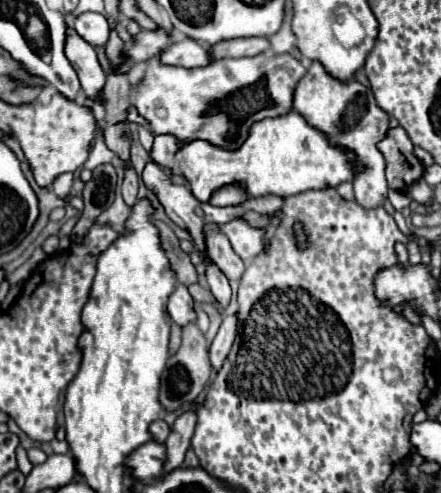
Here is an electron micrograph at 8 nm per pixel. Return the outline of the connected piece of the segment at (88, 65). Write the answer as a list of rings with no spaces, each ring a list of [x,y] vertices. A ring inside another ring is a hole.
[[[72,26],[66,28],[66,58],[70,58],[70,64],[74,66],[86,96],[98,96],[104,88],[106,74],[100,68],[94,46],[88,44]]]

